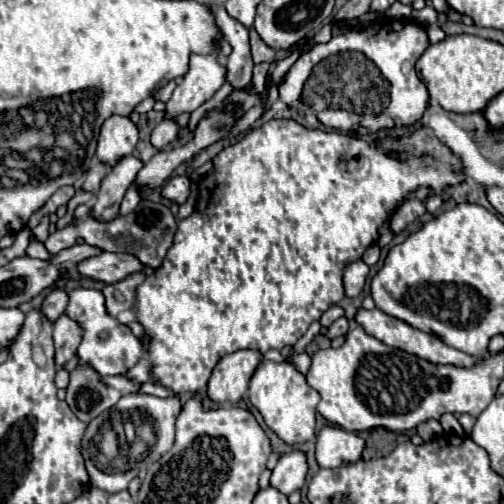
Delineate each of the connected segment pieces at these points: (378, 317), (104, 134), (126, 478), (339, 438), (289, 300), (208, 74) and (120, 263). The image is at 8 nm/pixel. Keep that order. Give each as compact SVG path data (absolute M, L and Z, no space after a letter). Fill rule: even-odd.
M358 309L356 315L354 315L354 319L364 327L364 331L366 331L368 335L380 339L382 343L386 343L386 345L390 345L390 347L396 347L396 349L402 349L402 351L406 351L406 353L418 355L418 357L422 357L422 359L428 359L430 363L442 363L442 365L450 363L450 365L462 365L462 367L472 367L472 365L476 363L474 357L470 357L470 355L466 355L466 353L462 353L462 351L458 351L458 349L454 349L454 347L448 347L448 345L446 345L444 341L440 341L438 337L434 337L434 335L430 335L430 333L422 333L422 331L418 331L418 329L406 325L404 321L398 321L398 319L394 319L394 317L386 315L386 313L382 313L380 309L370 309L370 311Z
M110 115L100 129L98 159L102 163L114 165L122 157L132 155L136 149L136 143L138 143L138 129L130 121L130 117Z
M128 393L114 405L114 409L108 409L90 421L82 439L82 455L86 459L90 483L106 493L118 493L126 489L142 467L158 461L162 453L170 451L174 445L174 421L180 413L180 407L182 405L178 397L160 399L154 395ZM132 413L142 413L140 421L134 421Z
M326 425L316 435L316 463L320 467L342 467L362 457L364 439L340 427Z
M274 119L264 123L258 129L252 129L240 139L238 143L226 147L218 157L214 157L212 171L200 181L200 197L196 203L194 213L188 219L182 219L178 223L178 231L174 235L174 245L168 249L168 255L164 263L156 269L154 275L146 277L142 285L136 289L134 299L134 311L138 317L138 323L142 325L144 333L148 335L146 353L152 361L150 375L156 383L170 389L172 393L194 393L198 389L204 389L212 369L216 363L238 349L258 349L266 353L268 349L282 349L282 347L294 347L294 343L306 333L312 321L320 319L320 315L336 305L344 297L342 287L342 269L346 263L356 261L362 257L366 247L376 243L378 239L378 227L386 221L388 211L402 205L406 199L406 193L416 189L418 185L426 185L432 189L432 193L440 195L444 185L456 185L464 179L464 165L462 159L456 157L444 143L438 141L434 131L430 127L420 127L410 137L402 137L398 143L382 141L378 149L372 149L364 139L340 131L318 131L318 129L306 129L304 125L290 121L290 119Z
M192 55L190 71L178 79L172 97L166 103L164 117L176 119L180 113L192 113L208 101L226 81L224 65L216 55Z
M100 253L78 265L80 275L98 279L104 283L122 281L126 275L132 275L142 269L144 265L134 255L128 255L128 253Z

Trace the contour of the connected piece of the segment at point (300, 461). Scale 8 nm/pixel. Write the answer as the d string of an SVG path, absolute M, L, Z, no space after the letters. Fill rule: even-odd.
M292 451L278 459L276 467L272 469L270 485L278 489L282 495L290 495L292 491L298 491L304 485L306 473L308 473L306 455L300 451Z

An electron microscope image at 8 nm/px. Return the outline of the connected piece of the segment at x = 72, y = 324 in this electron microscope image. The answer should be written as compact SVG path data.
M66 313L58 317L54 323L54 347L56 347L56 365L62 367L68 359L76 355L76 349L82 341L82 329L78 329L78 323Z

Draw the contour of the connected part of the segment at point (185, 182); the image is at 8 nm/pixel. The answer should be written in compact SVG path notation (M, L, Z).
M170 177L162 189L162 195L180 205L186 203L186 199L190 195L190 179L188 177Z

